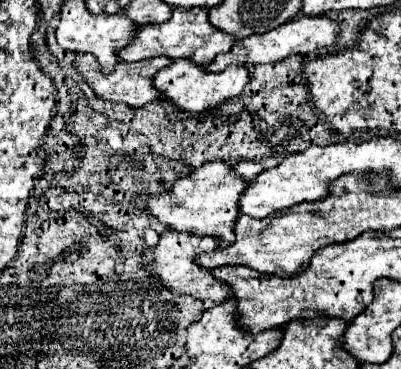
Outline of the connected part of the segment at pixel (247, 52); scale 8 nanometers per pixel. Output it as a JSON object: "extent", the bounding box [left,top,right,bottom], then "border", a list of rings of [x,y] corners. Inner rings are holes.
{"extent":[205,16,339,72],"border":[[[301,16],[301,18],[293,18],[285,24],[281,24],[279,28],[273,28],[265,34],[255,34],[243,40],[235,40],[233,48],[227,54],[219,54],[211,64],[205,66],[205,72],[221,72],[231,64],[239,64],[239,66],[255,66],[255,64],[267,64],[267,62],[277,62],[277,60],[285,60],[291,54],[307,54],[313,52],[317,48],[323,46],[331,46],[335,44],[339,34],[339,24],[325,18],[325,16]]]}

